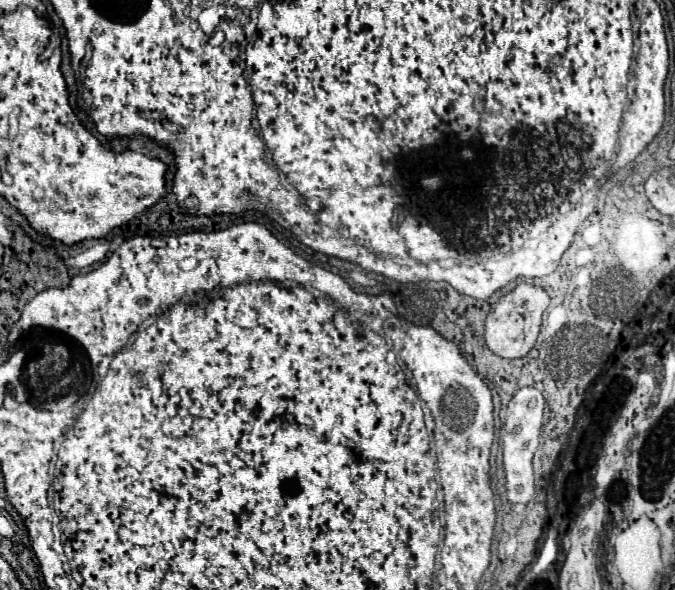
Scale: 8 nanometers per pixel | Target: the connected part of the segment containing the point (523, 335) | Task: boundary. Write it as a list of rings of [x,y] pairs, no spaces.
[[[528,282],[516,284],[514,290],[510,290],[502,298],[498,298],[496,304],[492,304],[492,308],[486,316],[486,344],[488,344],[488,348],[502,358],[526,356],[536,342],[536,336],[540,332],[540,320],[542,320],[546,306],[548,306],[548,294],[544,288],[528,284]]]

